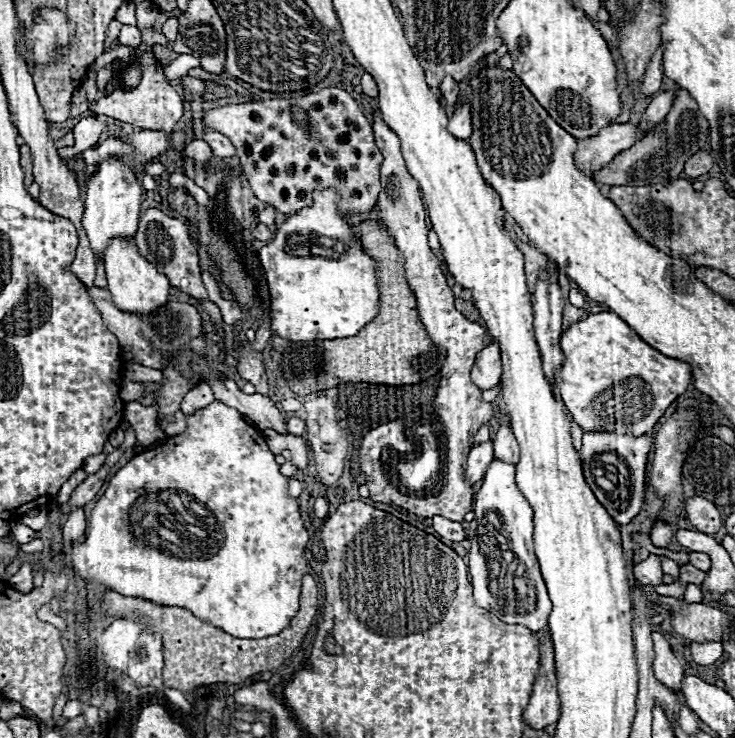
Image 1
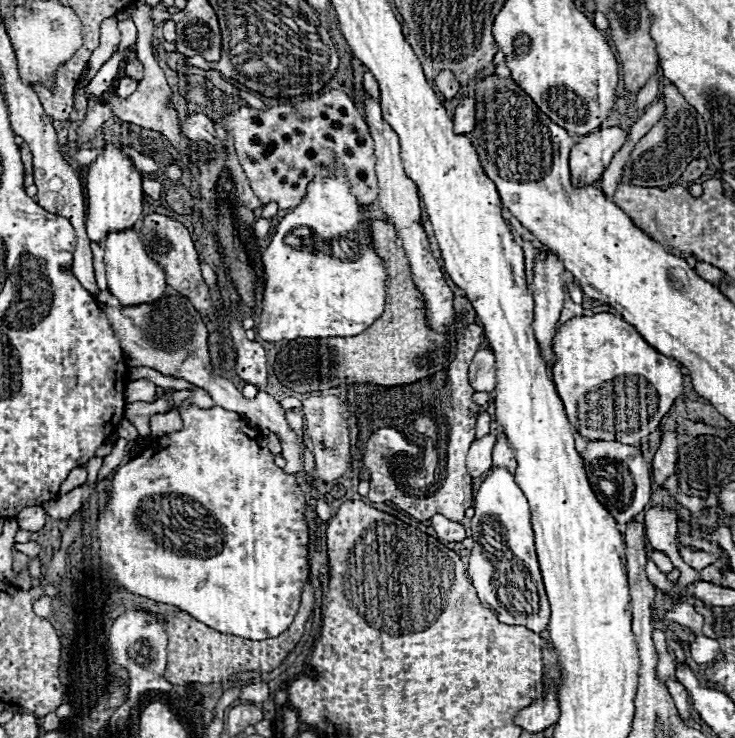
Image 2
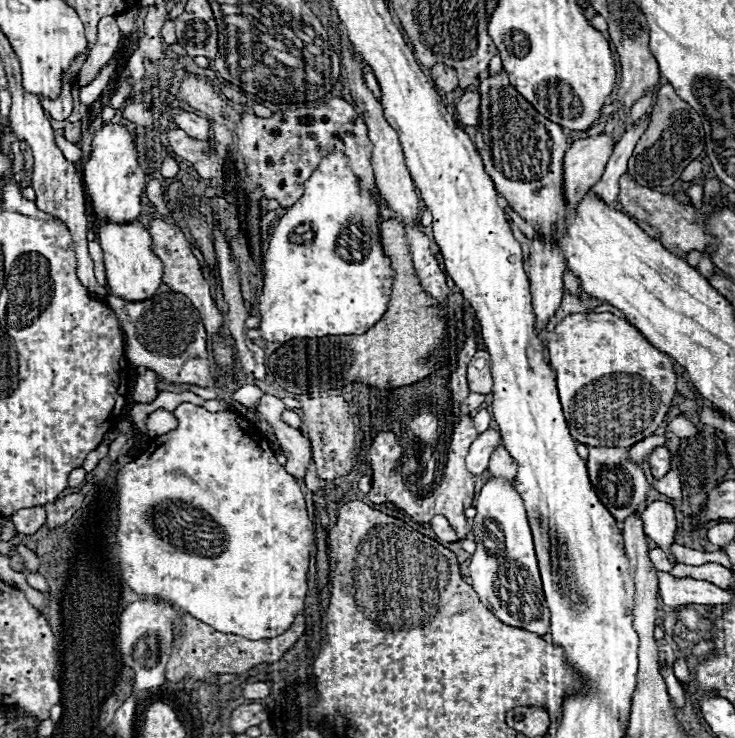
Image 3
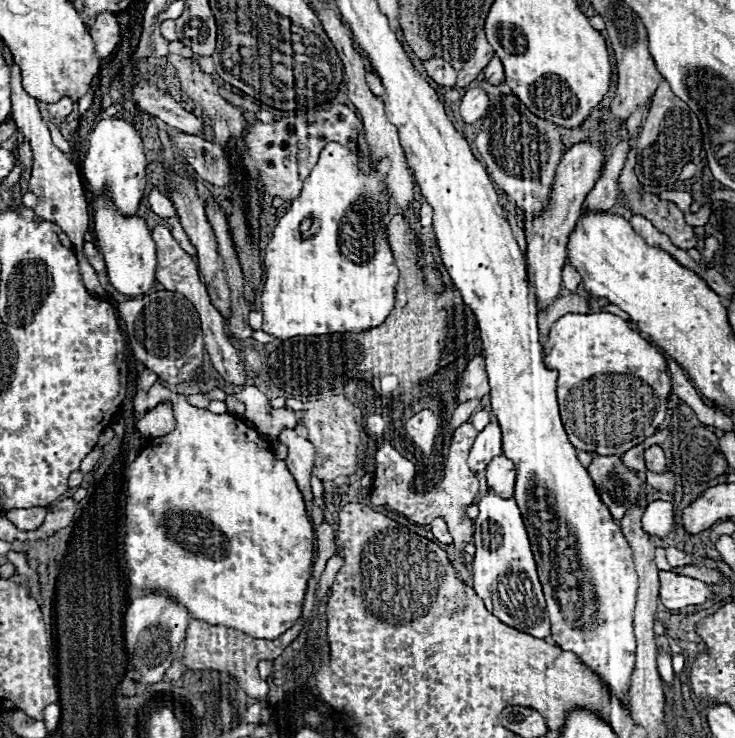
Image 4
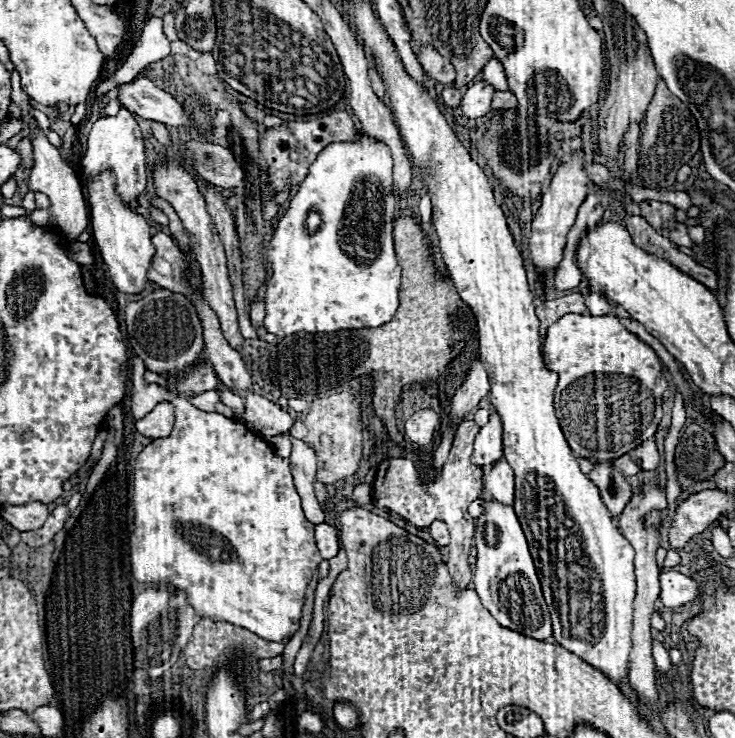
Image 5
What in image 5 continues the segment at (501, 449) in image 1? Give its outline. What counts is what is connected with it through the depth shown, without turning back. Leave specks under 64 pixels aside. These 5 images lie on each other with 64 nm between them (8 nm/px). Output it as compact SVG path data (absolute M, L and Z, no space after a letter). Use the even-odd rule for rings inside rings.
M498 460L484 476L484 488L488 496L504 506L514 504L514 474L506 460Z

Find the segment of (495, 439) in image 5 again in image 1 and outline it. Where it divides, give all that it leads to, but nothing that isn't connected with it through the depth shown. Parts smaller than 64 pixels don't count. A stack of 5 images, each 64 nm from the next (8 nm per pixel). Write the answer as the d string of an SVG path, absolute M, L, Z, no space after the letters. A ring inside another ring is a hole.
M492 440L484 442L484 444L478 444L478 446L472 446L470 454L468 454L468 466L466 466L466 478L470 482L478 482L482 480L486 468L490 466L490 462L494 460L494 454L492 454Z

